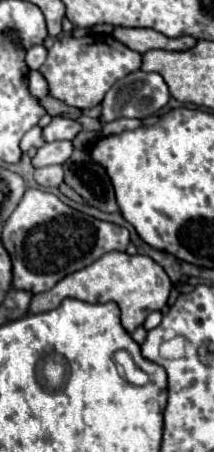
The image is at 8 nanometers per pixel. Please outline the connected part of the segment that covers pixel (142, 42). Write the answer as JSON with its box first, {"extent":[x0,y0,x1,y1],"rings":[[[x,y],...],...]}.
{"extent":[111,28,195,52],"rings":[[[115,28],[111,36],[117,42],[123,42],[123,46],[135,50],[135,52],[147,52],[147,50],[189,50],[195,46],[195,38],[183,36],[183,38],[167,38],[151,28]]]}

